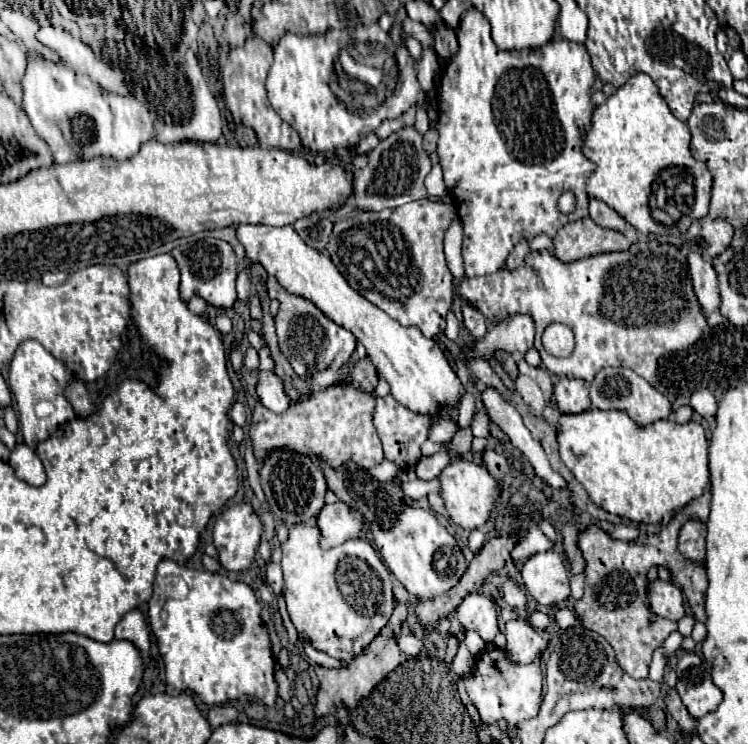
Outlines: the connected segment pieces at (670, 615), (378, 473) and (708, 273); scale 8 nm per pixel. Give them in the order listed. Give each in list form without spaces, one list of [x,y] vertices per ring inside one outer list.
[[[656,578],[654,582],[650,582],[648,590],[646,590],[646,600],[648,600],[652,612],[656,612],[662,618],[680,620],[686,614],[682,590],[668,580]]]
[[[382,460],[376,468],[370,470],[370,474],[372,474],[372,478],[378,480],[378,482],[388,482],[390,478],[394,478],[394,476],[398,474],[398,466],[392,464],[390,460]]]
[[[696,252],[688,254],[688,266],[694,282],[694,292],[698,296],[698,302],[704,310],[704,314],[710,314],[718,310],[720,296],[718,296],[718,274],[710,260],[702,258]]]

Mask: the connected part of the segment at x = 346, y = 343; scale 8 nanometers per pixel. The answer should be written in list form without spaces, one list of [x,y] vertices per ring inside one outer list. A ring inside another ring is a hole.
[[[268,276],[266,288],[268,288],[268,296],[272,300],[280,302],[280,310],[274,316],[278,346],[298,378],[306,380],[324,370],[338,370],[340,366],[350,362],[350,358],[354,354],[354,346],[356,346],[356,338],[350,330],[346,330],[346,328],[334,324],[330,318],[326,318],[314,302],[286,292],[274,276]]]

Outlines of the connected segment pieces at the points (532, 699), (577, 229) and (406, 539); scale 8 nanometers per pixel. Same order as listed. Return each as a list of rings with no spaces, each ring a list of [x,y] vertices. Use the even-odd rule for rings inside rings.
[[[488,648],[480,658],[476,658],[476,670],[470,678],[464,678],[466,690],[472,698],[472,702],[476,704],[482,722],[488,724],[496,724],[496,720],[504,718],[508,722],[508,726],[516,726],[520,720],[528,720],[534,718],[538,714],[540,708],[540,700],[542,700],[542,672],[540,672],[540,664],[514,664],[508,660],[508,654],[500,648]]]
[[[592,218],[568,222],[552,238],[552,254],[562,262],[574,262],[602,252],[628,250],[630,242],[622,232],[598,226]]]
[[[402,502],[400,512],[390,528],[380,528],[380,524],[372,522],[370,532],[372,544],[374,548],[378,548],[384,564],[404,584],[404,588],[420,600],[432,600],[446,594],[466,572],[466,560],[454,536],[448,534],[448,530],[436,520],[430,510]]]

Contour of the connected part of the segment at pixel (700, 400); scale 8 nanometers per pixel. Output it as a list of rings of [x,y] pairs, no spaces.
[[[696,390],[690,398],[690,406],[694,408],[696,414],[700,414],[702,418],[708,418],[708,416],[714,416],[716,414],[716,398],[710,390]]]

